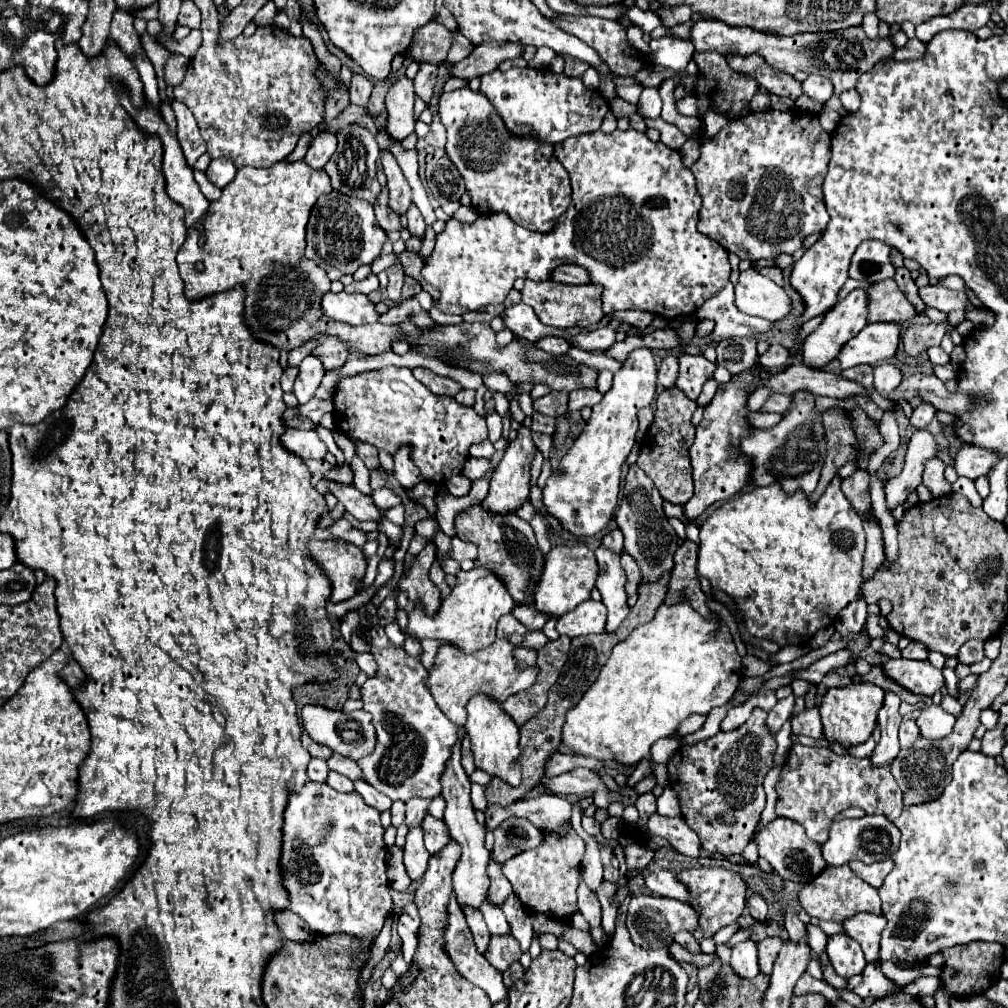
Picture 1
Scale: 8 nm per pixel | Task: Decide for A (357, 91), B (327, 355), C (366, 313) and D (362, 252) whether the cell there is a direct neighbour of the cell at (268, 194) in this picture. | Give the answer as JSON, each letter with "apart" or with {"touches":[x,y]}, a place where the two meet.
{"A":"apart","B":{"touches":[342,340]},"C":{"touches":[339,320]},"D":{"touches":[305,238]}}

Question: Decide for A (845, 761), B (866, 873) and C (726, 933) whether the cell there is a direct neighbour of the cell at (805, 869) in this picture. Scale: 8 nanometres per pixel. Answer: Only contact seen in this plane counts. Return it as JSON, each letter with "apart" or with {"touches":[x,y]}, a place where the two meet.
{"A":{"touches":[802,826]},"B":"apart","C":"apart"}

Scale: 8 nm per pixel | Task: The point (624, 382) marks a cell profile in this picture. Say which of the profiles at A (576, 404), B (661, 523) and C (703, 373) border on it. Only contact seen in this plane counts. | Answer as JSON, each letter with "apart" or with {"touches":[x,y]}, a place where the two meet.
{"A":{"touches":[599,402]},"B":{"touches":[617,504]},"C":"apart"}

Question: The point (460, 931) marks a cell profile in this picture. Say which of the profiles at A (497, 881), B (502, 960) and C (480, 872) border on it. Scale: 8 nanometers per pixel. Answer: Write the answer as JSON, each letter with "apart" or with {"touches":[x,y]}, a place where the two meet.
{"A":"apart","B":{"touches":[492,963]},"C":{"touches":[456,899]}}

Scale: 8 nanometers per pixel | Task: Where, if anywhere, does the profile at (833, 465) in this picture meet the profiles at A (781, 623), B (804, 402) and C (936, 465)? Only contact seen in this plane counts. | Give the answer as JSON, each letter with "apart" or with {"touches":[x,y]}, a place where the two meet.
{"A":{"touches":[822,491]},"B":{"touches":[825,453]},"C":"apart"}

